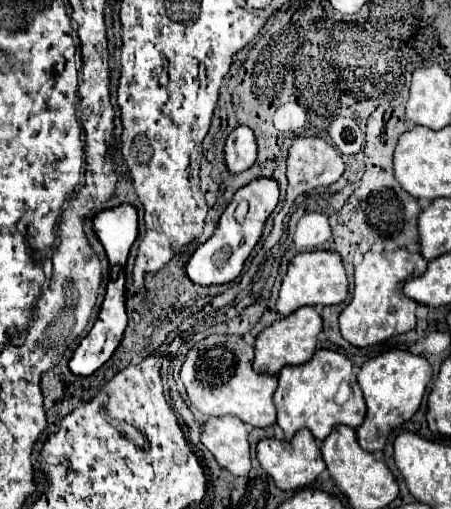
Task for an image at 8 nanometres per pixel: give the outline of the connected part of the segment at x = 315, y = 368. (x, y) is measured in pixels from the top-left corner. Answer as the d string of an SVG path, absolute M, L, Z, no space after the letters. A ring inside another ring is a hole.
M316 350L308 362L300 366L284 366L278 374L278 390L274 392L274 404L278 410L276 424L284 430L284 440L292 440L292 436L300 428L308 428L312 436L322 442L324 438L328 438L334 426L344 424L350 428L358 428L366 414L366 402L352 372L350 360L340 352L332 350ZM342 382L350 386L350 396L346 402L338 404L336 394Z

